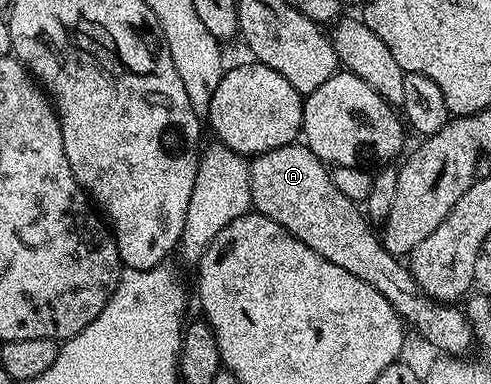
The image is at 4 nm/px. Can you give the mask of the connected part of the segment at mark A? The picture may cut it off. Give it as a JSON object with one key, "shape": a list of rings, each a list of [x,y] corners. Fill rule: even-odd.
{"shape":[[[294,143],[286,145],[283,149],[260,153],[258,157],[249,161],[249,174],[251,175],[252,208],[256,212],[275,219],[275,223],[279,223],[284,229],[291,231],[291,235],[295,235],[300,241],[307,243],[307,247],[311,247],[311,251],[315,251],[319,255],[323,255],[323,259],[343,267],[343,271],[351,271],[351,275],[355,275],[355,279],[363,279],[363,283],[375,287],[375,291],[379,291],[379,295],[383,295],[383,299],[387,299],[387,303],[391,303],[391,307],[395,307],[395,311],[402,317],[404,324],[409,327],[414,325],[423,340],[430,341],[435,348],[441,349],[437,351],[445,355],[465,355],[468,354],[465,352],[469,348],[474,348],[473,325],[469,321],[466,310],[453,303],[434,301],[432,297],[426,297],[422,293],[408,268],[383,248],[378,234],[376,237],[369,230],[370,222],[359,208],[358,202],[347,199],[347,195],[343,195],[343,191],[339,191],[339,187],[335,187],[330,166],[318,159],[309,150],[308,145]]]}

